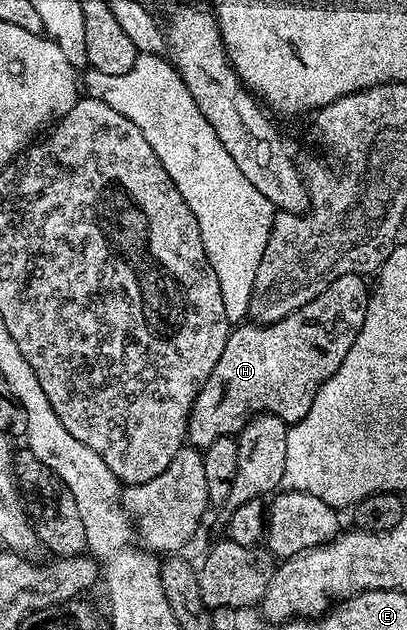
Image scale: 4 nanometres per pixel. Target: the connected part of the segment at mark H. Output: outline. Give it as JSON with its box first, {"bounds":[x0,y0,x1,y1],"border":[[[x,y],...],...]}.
{"bounds":[188,274,371,450],"border":[[[343,274],[339,278],[335,278],[335,282],[331,282],[331,286],[327,286],[327,290],[323,290],[323,294],[311,298],[311,302],[307,302],[307,306],[287,314],[273,324],[245,322],[242,328],[234,327],[227,338],[227,346],[223,346],[223,354],[219,354],[219,362],[215,362],[215,370],[211,370],[207,382],[203,382],[203,386],[197,395],[197,400],[189,411],[188,443],[198,450],[204,450],[207,446],[211,446],[211,442],[215,442],[215,438],[223,438],[224,436],[236,437],[237,433],[245,427],[246,422],[253,419],[254,416],[260,416],[263,412],[270,412],[271,415],[278,416],[280,420],[284,420],[288,425],[295,424],[298,420],[301,420],[307,414],[314,394],[317,393],[323,381],[339,368],[343,358],[347,356],[347,350],[351,350],[351,342],[355,342],[355,338],[363,326],[363,318],[367,314],[371,291],[370,285],[368,283],[365,285],[365,280],[366,277],[361,274]]]}

